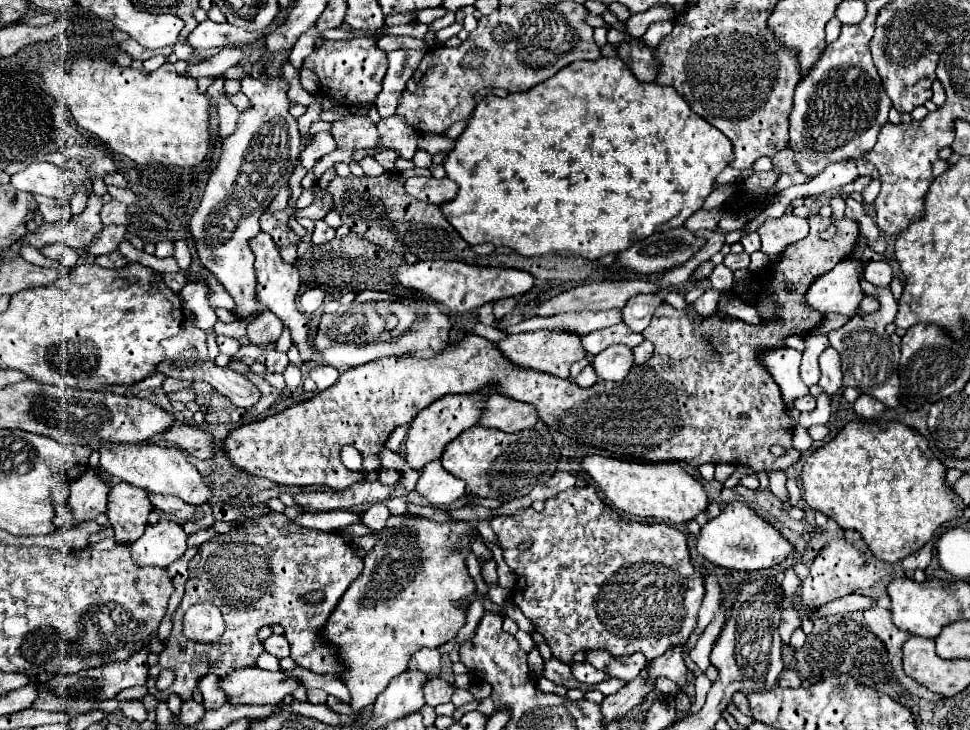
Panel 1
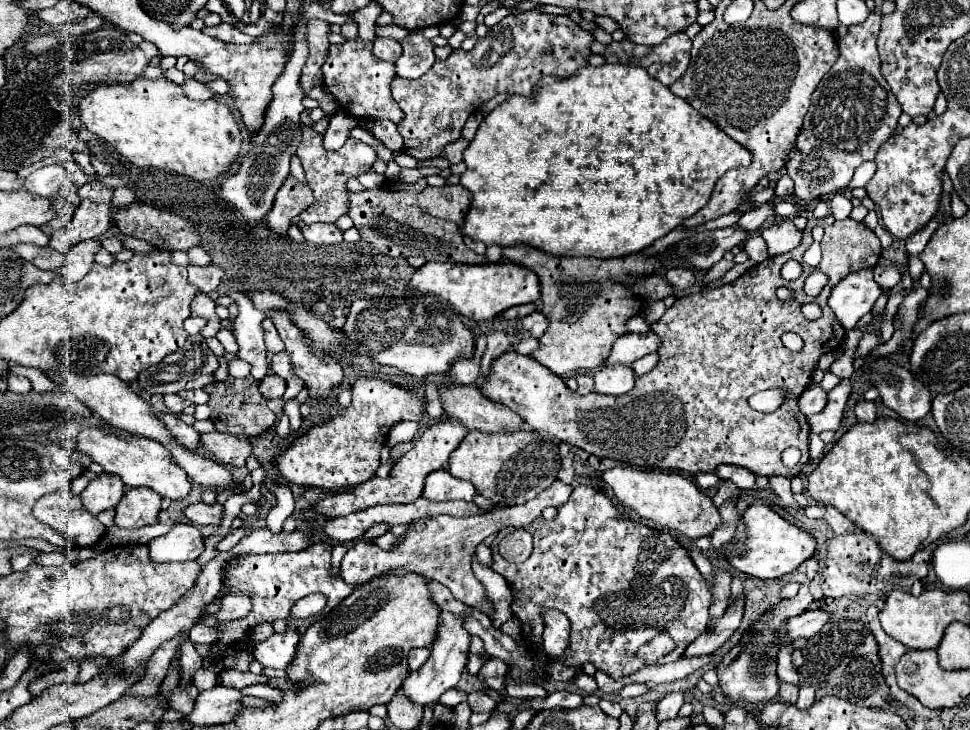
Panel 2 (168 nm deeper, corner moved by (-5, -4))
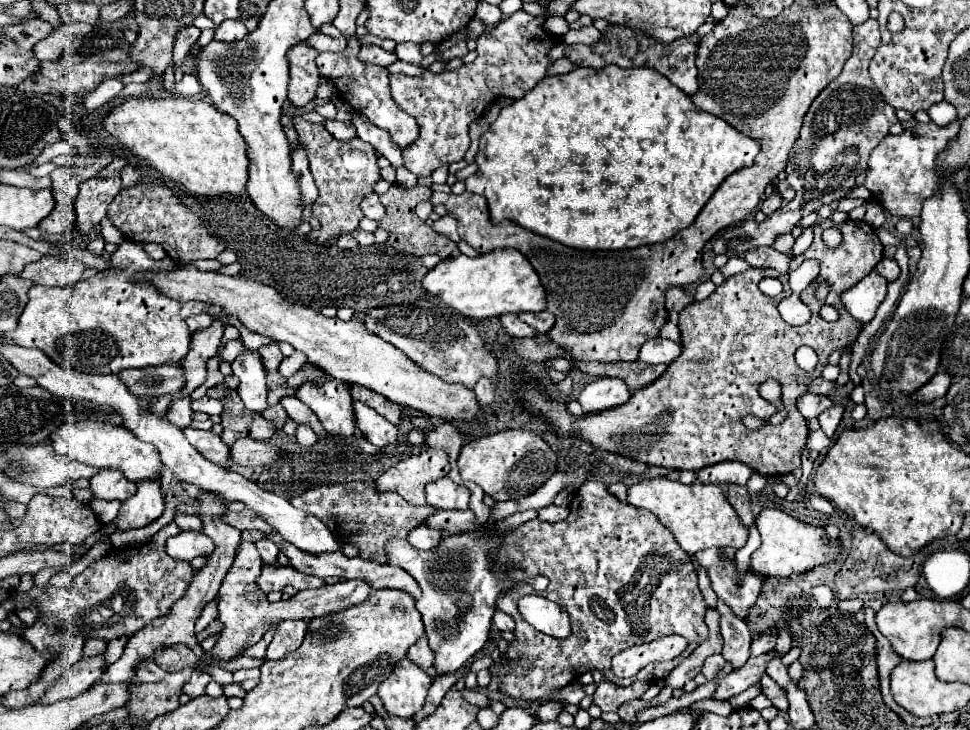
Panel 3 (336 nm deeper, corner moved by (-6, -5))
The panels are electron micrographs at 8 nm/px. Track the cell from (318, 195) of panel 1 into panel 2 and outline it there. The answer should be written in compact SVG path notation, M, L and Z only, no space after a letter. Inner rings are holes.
M304 124L302 126L305 127L302 128L302 141L299 144L299 149L297 149L297 155L303 163L303 169L305 169L305 175L307 175L307 185L313 191L315 203L299 213L299 221L303 221L305 225L311 225L315 221L333 223L349 211L345 181L349 177L357 177L357 175L369 171L371 165L377 159L377 153L371 145L367 145L359 139L353 139L353 137L349 137L341 149L337 149L335 153L329 153L322 146L322 134L315 132L311 127Z

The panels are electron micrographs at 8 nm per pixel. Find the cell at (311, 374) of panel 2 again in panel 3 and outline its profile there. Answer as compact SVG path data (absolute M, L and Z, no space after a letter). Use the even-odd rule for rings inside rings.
M342 380L306 382L296 394L322 422L324 430L348 438L356 430L352 398Z

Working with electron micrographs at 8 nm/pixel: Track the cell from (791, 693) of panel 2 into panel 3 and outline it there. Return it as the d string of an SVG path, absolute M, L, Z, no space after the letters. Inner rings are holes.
M764 676L764 678L762 678L762 692L764 692L764 696L768 696L768 698L772 700L772 704L774 704L778 710L782 710L782 712L788 710L786 690L780 688L770 676Z

